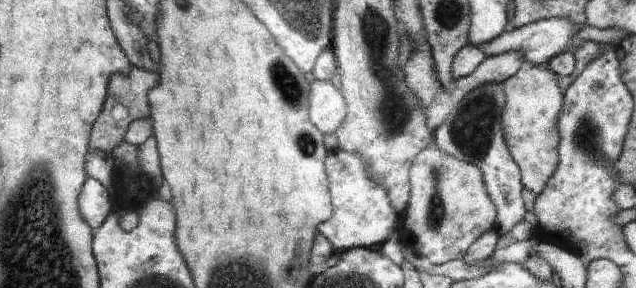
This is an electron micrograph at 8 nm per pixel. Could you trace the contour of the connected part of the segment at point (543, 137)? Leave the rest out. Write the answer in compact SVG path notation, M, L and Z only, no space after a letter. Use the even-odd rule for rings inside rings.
M525 61L520 66L518 73L504 80L502 85L505 86L507 96L506 108L503 112L503 133L506 136L507 146L516 165L522 170L523 188L528 188L536 196L542 195L552 176L557 171L556 164L559 164L559 150L556 150L556 148L560 148L562 138L560 130L556 132L556 120L560 120L563 114L564 106L562 106L562 98L564 96L558 90L556 74L551 69L542 70L539 66L528 64Z

